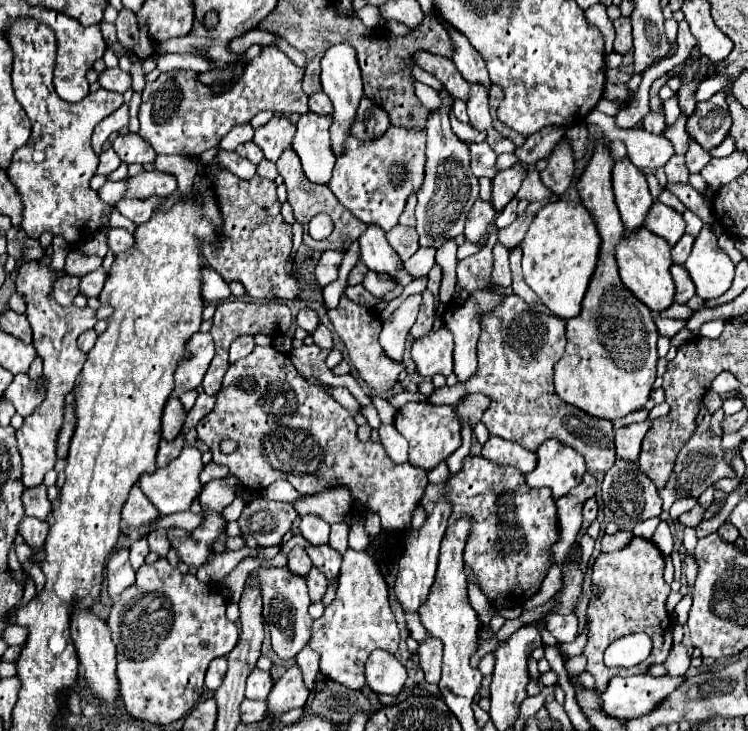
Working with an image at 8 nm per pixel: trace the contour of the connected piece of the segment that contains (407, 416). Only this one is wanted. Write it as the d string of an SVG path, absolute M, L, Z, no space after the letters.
M408 402L406 406L402 406L396 412L394 426L410 444L410 464L416 468L422 468L422 470L436 468L440 462L444 462L460 446L460 420L454 414L454 406L434 406L428 402Z

